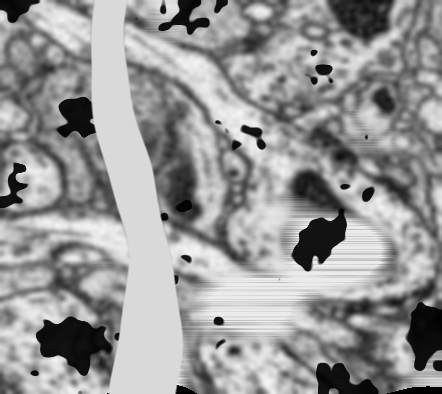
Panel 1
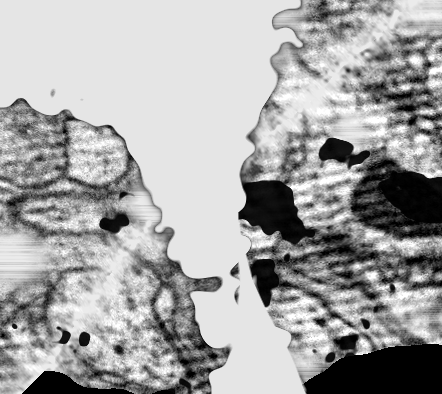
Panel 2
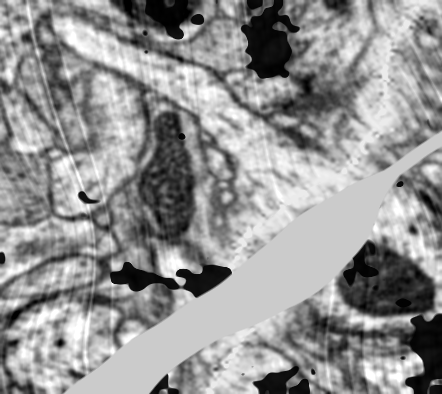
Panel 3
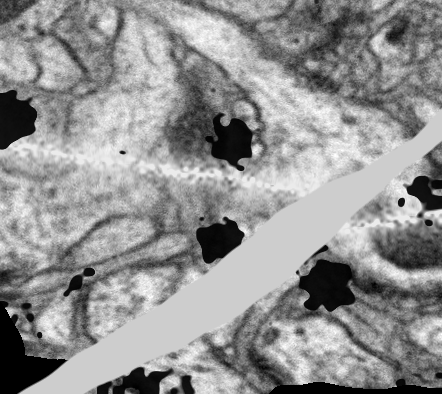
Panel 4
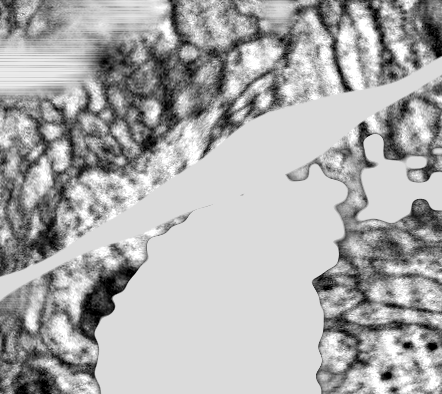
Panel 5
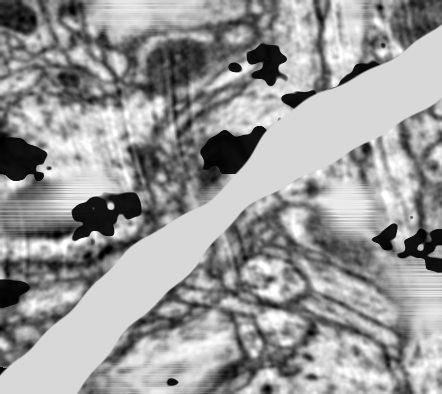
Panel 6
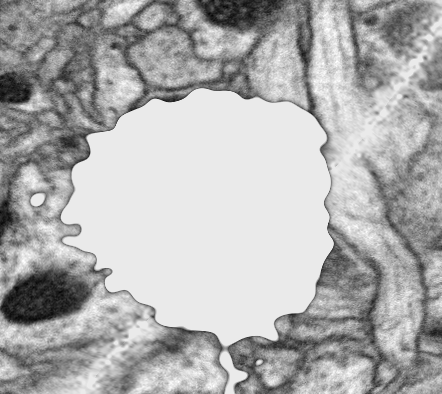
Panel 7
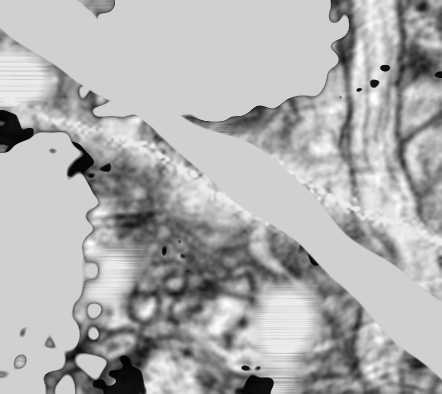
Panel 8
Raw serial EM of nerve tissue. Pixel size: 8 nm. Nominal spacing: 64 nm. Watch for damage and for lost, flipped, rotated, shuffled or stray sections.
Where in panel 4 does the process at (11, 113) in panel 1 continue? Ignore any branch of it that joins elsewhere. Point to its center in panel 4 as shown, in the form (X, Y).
(60, 72)

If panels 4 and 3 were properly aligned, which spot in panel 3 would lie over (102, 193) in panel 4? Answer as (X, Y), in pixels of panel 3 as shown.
(64, 236)

